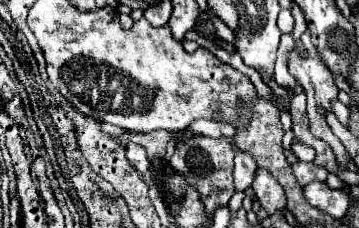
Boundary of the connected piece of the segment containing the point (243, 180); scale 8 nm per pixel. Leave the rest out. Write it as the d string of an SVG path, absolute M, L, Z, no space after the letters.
M237 152L235 154L235 170L233 170L235 190L247 190L253 184L257 168L259 166L249 152Z

